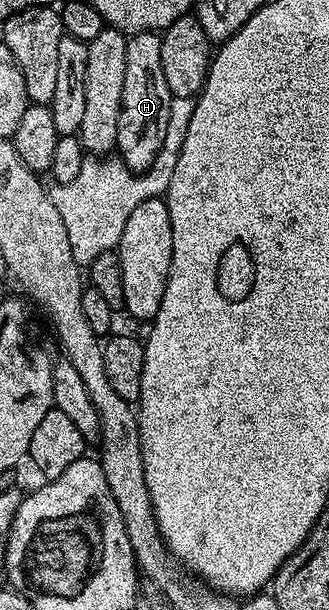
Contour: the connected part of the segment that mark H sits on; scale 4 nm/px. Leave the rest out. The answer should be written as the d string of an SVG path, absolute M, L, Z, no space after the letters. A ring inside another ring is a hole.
M133 33L125 43L125 81L122 83L118 135L115 152L124 163L125 170L142 173L151 169L162 143L166 139L166 127L170 123L172 92L166 87L160 62L160 33Z

